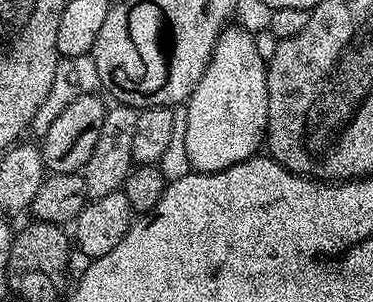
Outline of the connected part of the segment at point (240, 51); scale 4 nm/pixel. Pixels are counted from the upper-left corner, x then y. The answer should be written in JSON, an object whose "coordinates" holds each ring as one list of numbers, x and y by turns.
{"coordinates":[[232,27,219,32,212,60,208,62,206,73,192,90,182,114,186,117,186,157,193,172,207,173,230,169,242,161,253,158,261,150,268,134,268,69,266,61,258,53,255,34,250,30]]}

